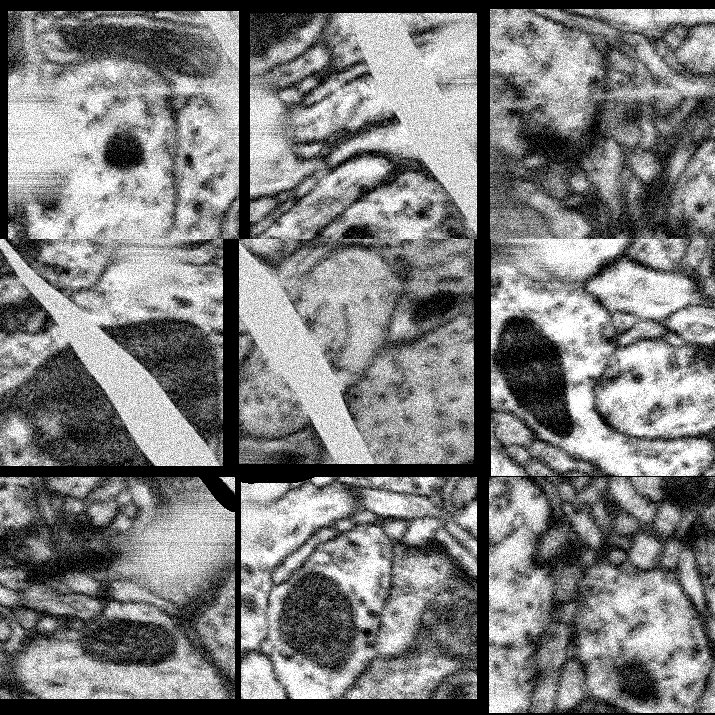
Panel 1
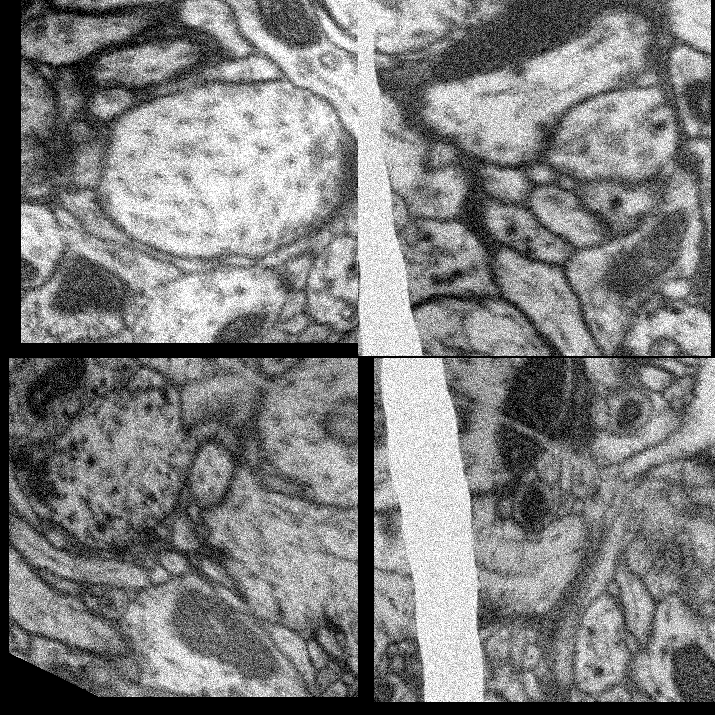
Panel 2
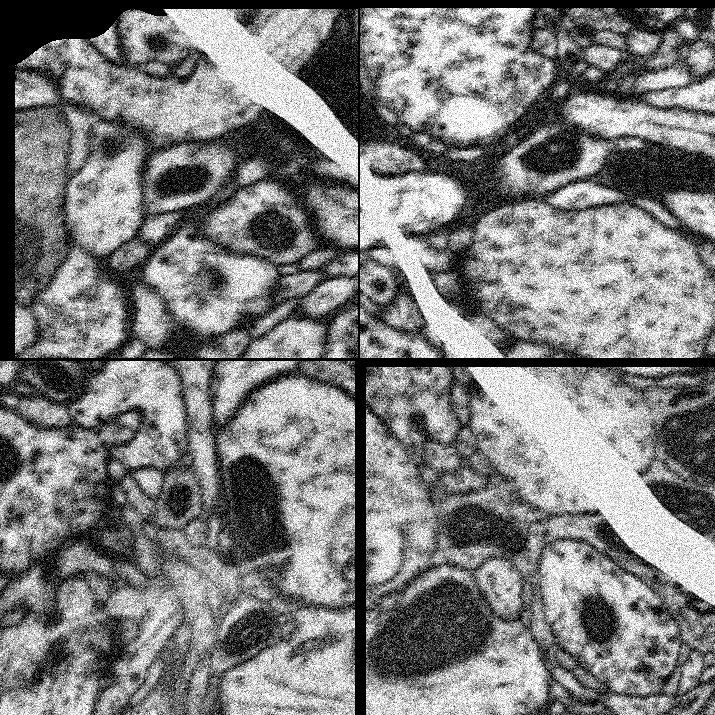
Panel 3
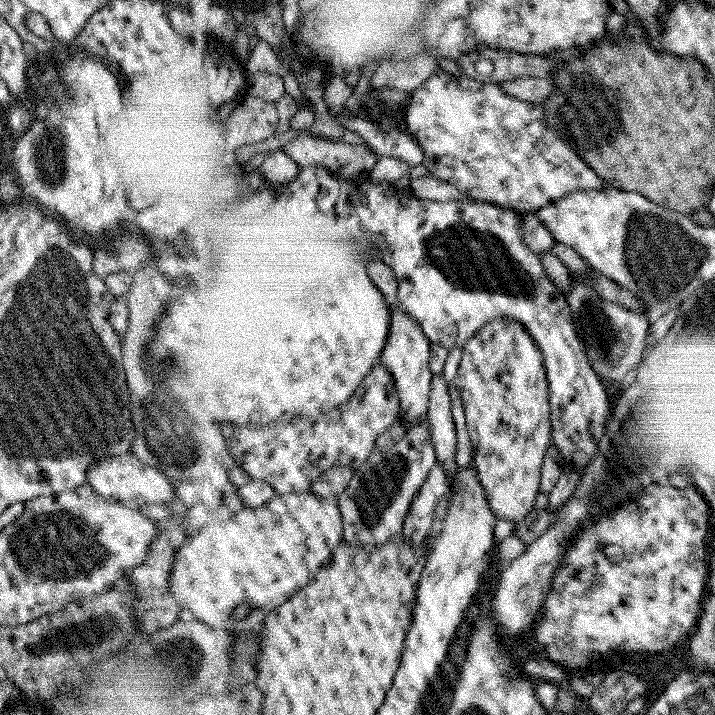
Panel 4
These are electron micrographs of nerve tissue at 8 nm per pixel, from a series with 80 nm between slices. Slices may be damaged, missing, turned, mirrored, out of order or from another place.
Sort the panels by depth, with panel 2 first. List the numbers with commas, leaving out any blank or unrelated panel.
2, 3, 4, 1

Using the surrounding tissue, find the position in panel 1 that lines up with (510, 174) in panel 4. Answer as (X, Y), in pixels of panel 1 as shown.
(669, 653)

